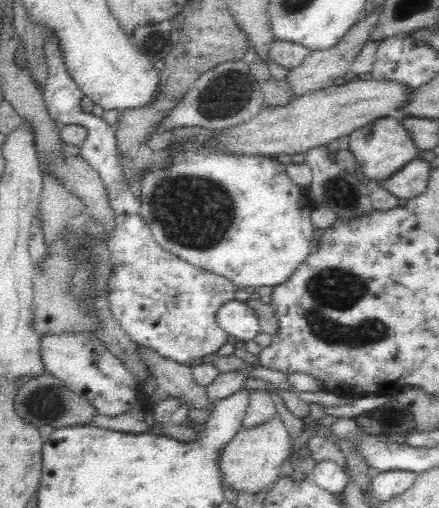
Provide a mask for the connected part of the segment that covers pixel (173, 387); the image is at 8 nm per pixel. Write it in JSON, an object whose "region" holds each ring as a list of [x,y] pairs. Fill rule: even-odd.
{"region":[[[137,344],[136,353],[150,370],[150,374],[153,374],[156,378],[157,389],[151,397],[148,397],[148,402],[150,404],[158,403],[160,400],[173,397],[183,399],[190,405],[193,405],[193,407],[201,409],[201,411],[208,409],[212,405],[213,399],[207,394],[206,387],[195,382],[191,366],[179,364],[171,359],[163,358],[149,347]]]}

